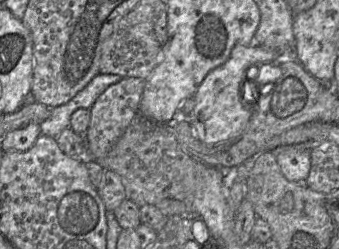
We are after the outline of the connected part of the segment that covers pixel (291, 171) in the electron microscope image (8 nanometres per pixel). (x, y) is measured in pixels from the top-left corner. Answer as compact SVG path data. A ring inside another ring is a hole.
M279 147L273 150L282 174L288 181L304 183L311 167L310 150L297 147Z

